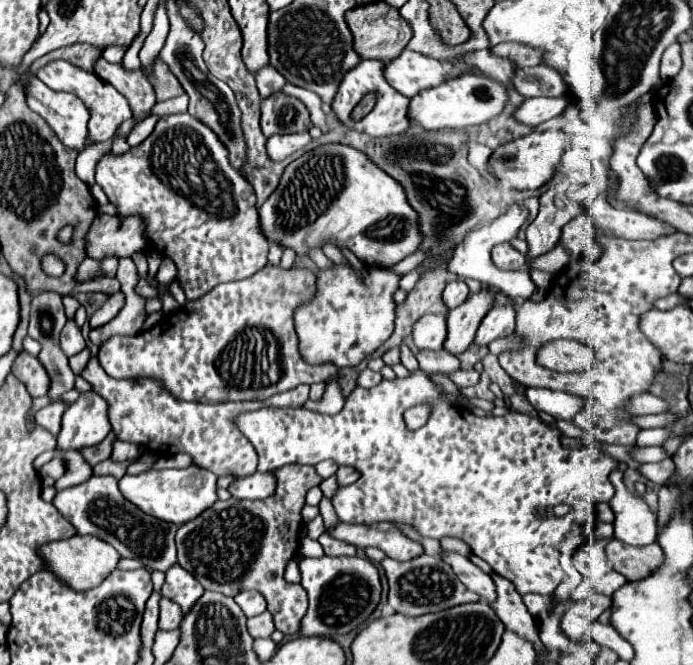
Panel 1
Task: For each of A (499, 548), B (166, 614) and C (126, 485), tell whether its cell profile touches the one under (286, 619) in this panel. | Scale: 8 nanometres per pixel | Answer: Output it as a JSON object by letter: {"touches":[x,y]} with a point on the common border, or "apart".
{"A":{"touches":[292,463]},"B":"apart","C":{"touches":[200,513]}}

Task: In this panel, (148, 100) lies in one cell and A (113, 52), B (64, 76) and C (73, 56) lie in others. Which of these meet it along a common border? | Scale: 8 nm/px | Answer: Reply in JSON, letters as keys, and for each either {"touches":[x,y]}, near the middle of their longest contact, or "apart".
{"A":{"touches":[110,61]},"B":{"touches":[117,91]},"C":{"touches":[95,64]}}

